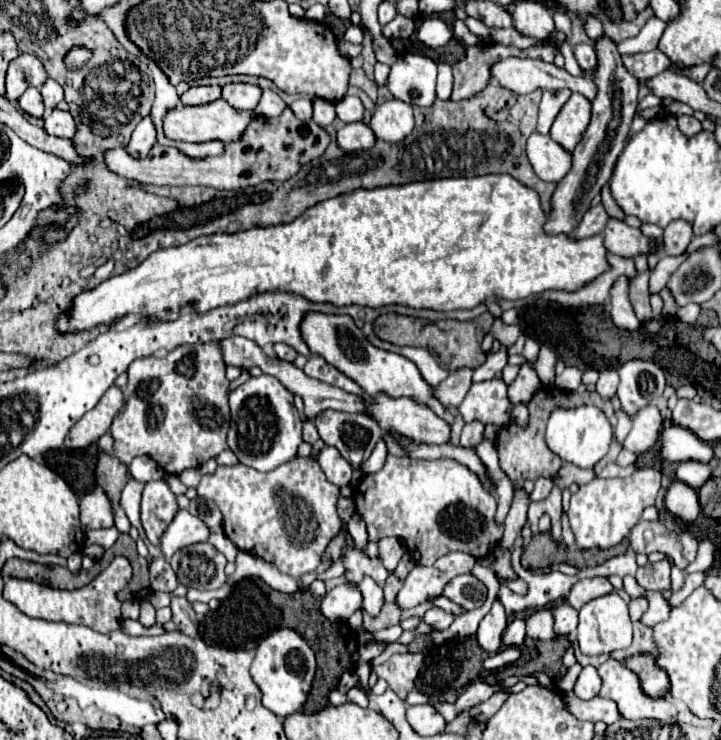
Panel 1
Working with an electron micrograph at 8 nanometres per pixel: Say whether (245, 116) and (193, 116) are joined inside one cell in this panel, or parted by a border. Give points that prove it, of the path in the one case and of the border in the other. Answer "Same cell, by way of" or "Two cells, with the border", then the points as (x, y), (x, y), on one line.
Same cell, by way of (219, 117)

